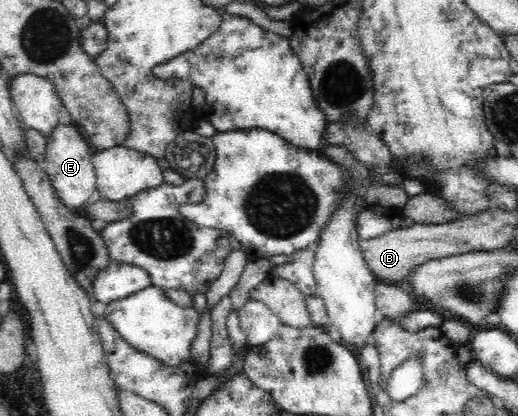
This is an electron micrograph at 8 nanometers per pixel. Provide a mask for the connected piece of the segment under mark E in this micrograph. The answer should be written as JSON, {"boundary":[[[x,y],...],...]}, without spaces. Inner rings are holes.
{"boundary":[[[73,123],[57,126],[48,138],[46,156],[40,166],[52,182],[61,203],[71,210],[85,208],[87,200],[95,192],[96,172],[92,163],[92,155],[93,150],[77,131],[77,125]]]}

